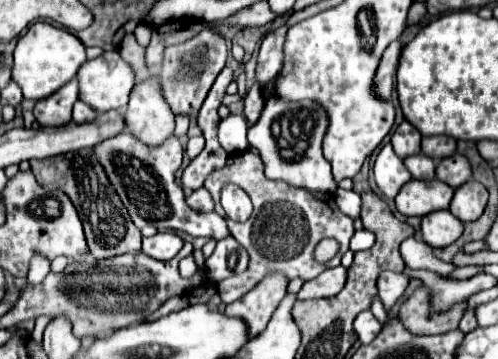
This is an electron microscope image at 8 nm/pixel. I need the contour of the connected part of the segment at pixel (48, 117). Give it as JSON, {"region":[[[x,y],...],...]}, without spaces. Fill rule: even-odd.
{"region":[[[78,79],[68,81],[56,93],[40,99],[34,107],[34,117],[44,127],[60,127],[72,119],[72,105],[78,99]]]}

